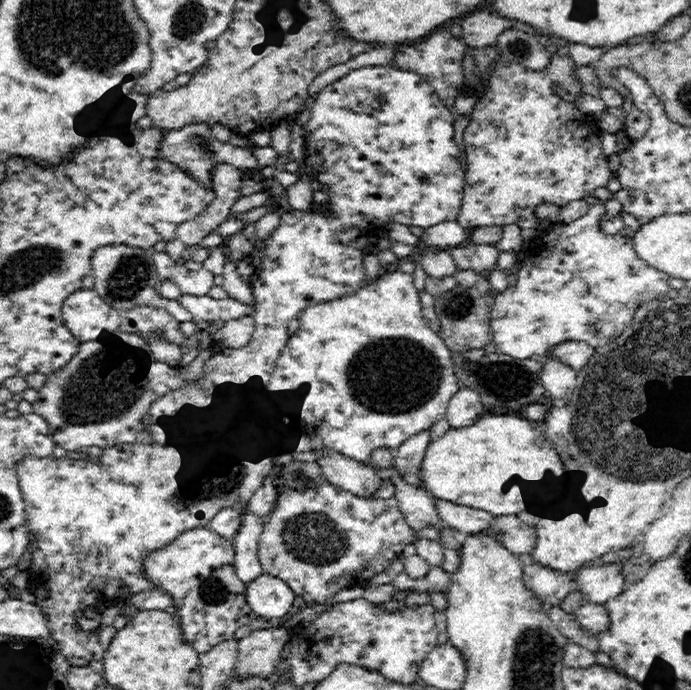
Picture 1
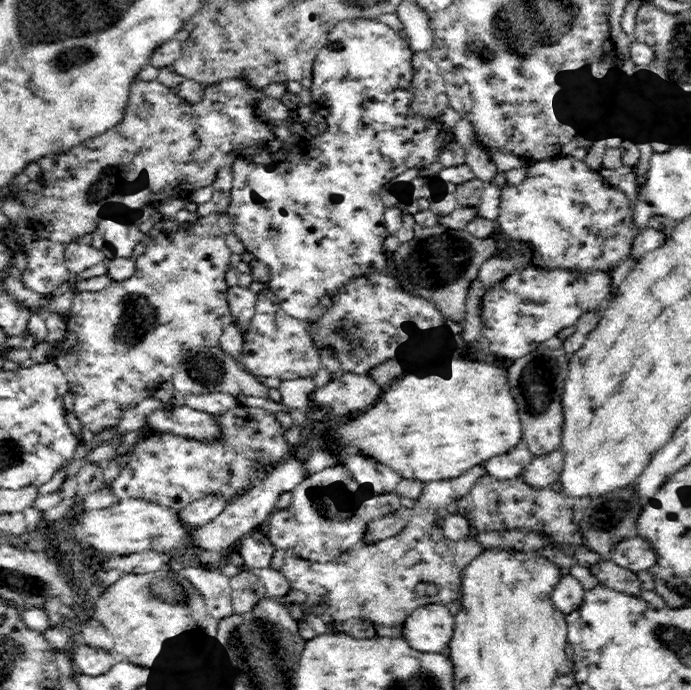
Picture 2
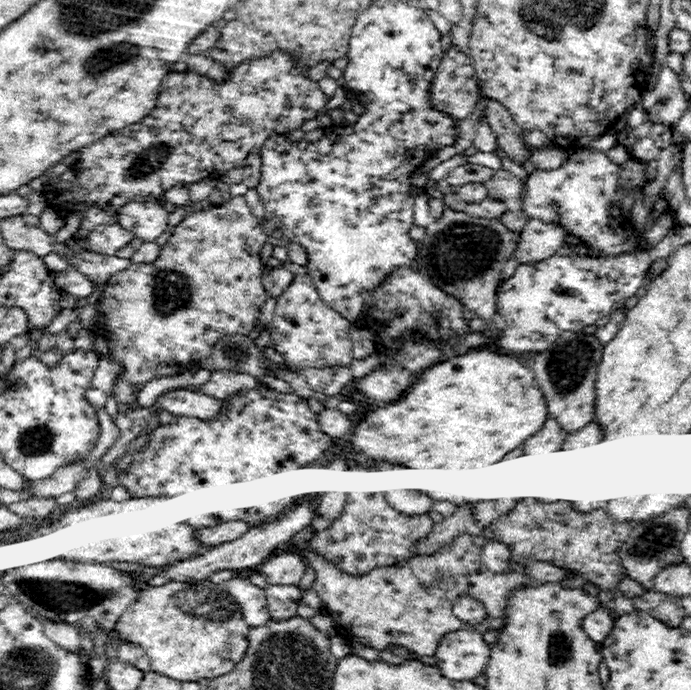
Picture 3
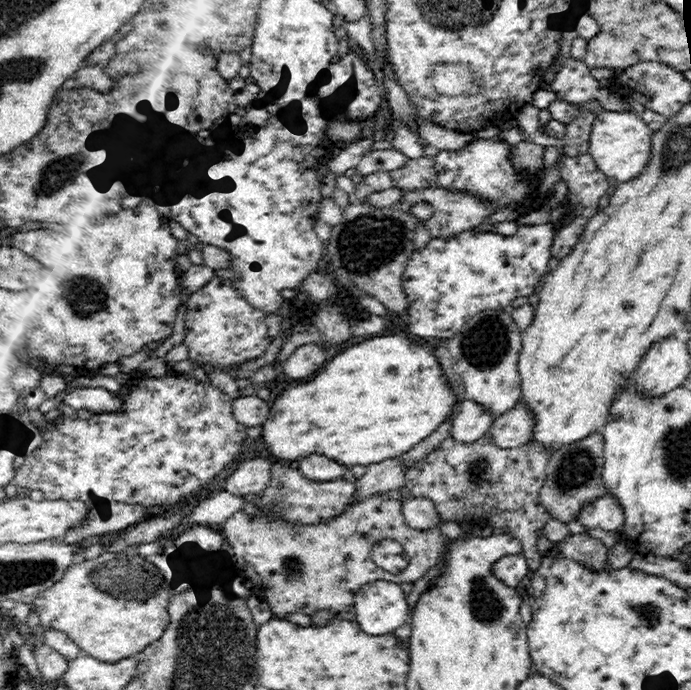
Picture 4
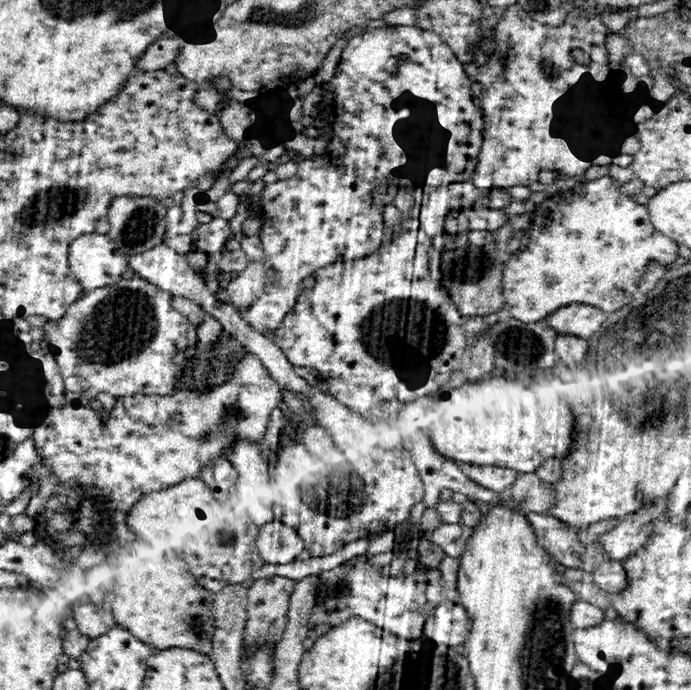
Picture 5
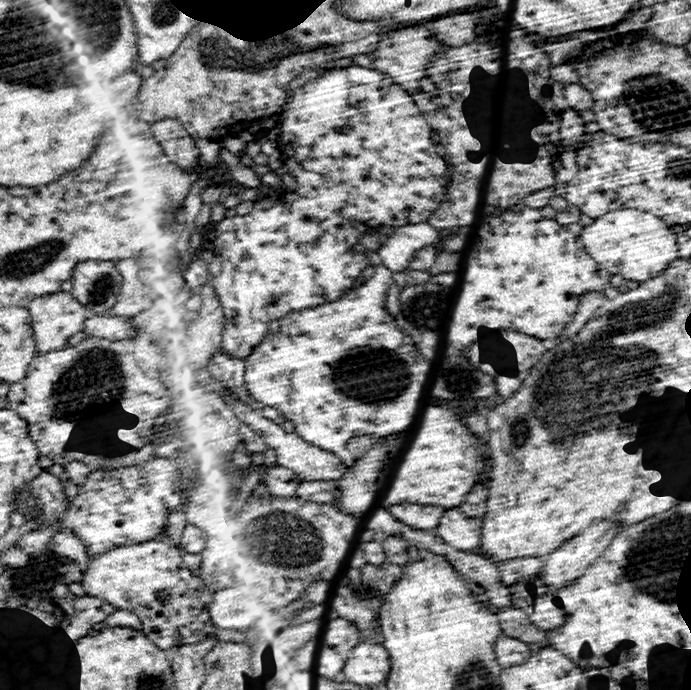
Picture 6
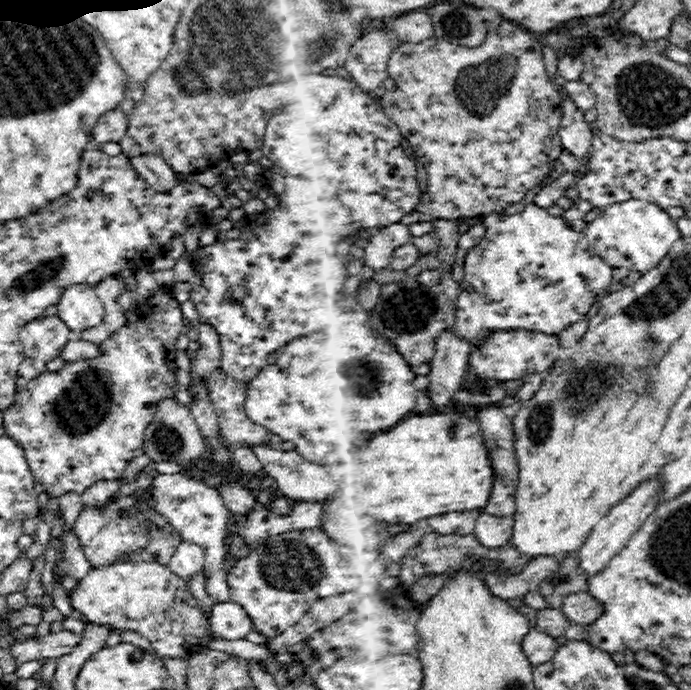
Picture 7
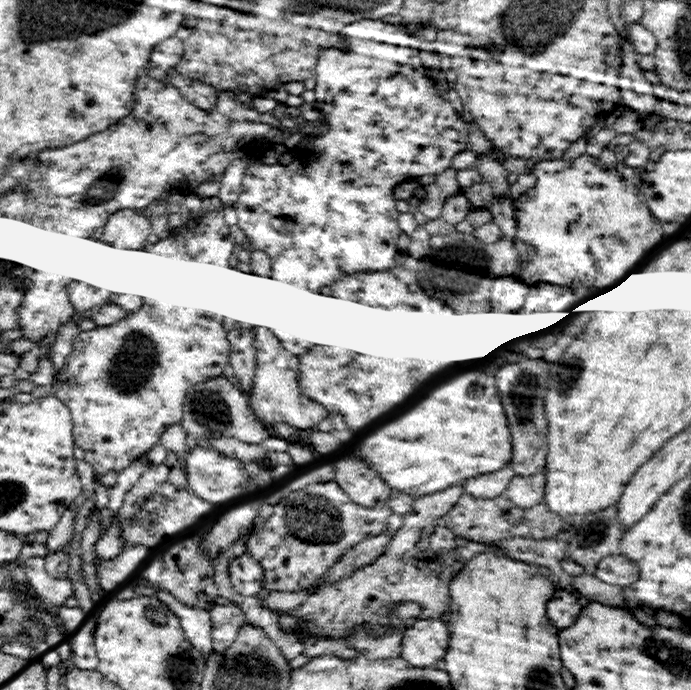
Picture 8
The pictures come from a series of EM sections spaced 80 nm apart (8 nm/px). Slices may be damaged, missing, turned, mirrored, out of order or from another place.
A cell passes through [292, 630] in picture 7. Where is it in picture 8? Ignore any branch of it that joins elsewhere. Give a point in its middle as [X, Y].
[363, 555]

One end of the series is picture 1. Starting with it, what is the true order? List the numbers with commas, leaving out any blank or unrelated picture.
1, 5, 6, 7, 8, 2, 3, 4

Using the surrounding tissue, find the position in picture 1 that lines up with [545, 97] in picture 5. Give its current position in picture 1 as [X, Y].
[524, 132]

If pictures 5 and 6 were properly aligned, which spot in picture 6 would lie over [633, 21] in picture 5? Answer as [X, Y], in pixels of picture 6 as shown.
[567, 53]

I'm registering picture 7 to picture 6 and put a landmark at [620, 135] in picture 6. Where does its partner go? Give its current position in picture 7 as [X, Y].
[618, 128]

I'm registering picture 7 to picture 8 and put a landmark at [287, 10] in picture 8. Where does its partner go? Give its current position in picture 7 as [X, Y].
[235, 78]

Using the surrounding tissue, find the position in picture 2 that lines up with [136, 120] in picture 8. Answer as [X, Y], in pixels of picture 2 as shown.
[130, 124]

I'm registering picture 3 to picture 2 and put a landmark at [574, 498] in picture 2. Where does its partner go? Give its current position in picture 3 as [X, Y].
[612, 530]

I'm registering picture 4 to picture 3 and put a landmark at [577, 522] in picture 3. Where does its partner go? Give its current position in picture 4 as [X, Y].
[492, 465]

